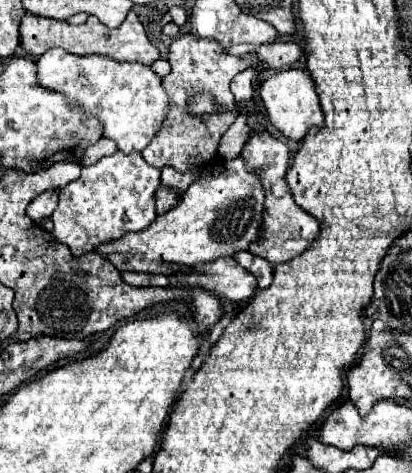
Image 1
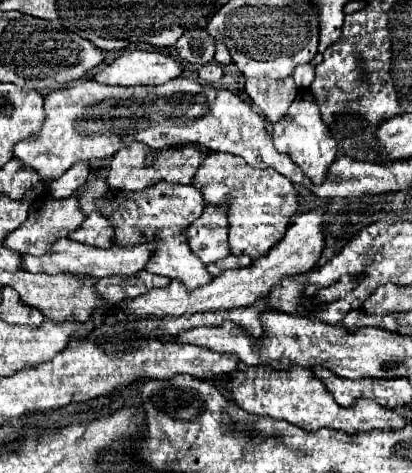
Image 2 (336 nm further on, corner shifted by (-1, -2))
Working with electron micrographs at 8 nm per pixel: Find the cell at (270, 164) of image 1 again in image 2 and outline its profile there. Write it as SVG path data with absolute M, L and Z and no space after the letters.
M210 152L200 164L192 184L202 192L206 202L220 204L228 202L228 222L230 222L230 252L234 256L246 254L258 260L270 252L274 244L284 238L292 214L298 210L298 196L294 184L280 176L274 168L252 168L240 156Z

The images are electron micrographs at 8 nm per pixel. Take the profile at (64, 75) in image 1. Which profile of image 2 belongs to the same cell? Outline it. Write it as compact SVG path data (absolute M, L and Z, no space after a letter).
M134 50L114 58L110 64L104 64L92 80L110 86L158 86L172 78L178 78L182 68L178 60L162 52Z

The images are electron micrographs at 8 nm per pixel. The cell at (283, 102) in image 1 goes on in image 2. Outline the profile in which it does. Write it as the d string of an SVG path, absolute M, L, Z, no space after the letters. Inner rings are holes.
M306 92L306 96L298 96L300 102L300 110L292 112L284 118L280 118L274 124L272 130L272 140L278 152L286 152L292 156L292 160L310 176L310 180L314 184L320 184L320 180L324 180L328 166L332 164L332 160L336 158L336 140L330 134L330 128L324 124L322 116L320 116L320 106L316 104L312 92ZM304 106L304 108L302 108Z

